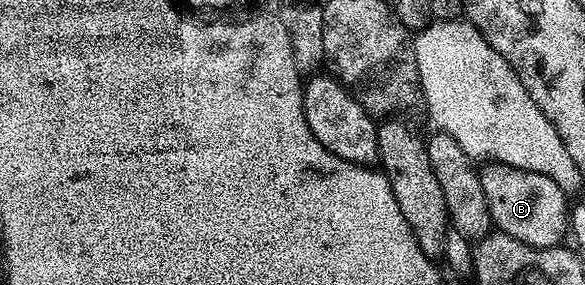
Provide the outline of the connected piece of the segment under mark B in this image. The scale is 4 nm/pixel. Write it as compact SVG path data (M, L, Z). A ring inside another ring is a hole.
M487 162L479 172L479 181L481 190L485 190L492 225L498 231L534 248L558 248L564 243L569 232L569 196L553 178L525 168Z

